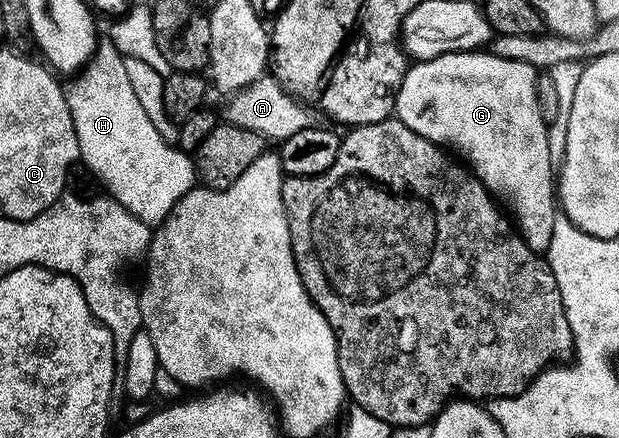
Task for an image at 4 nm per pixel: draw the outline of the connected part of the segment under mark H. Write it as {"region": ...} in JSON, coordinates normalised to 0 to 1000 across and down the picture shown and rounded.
{"region":[[[163,91],[132,164],[115,178],[107,219],[126,308],[128,365],[153,400],[173,447],[250,518],[318,420],[317,379],[299,342],[268,326],[255,304],[216,217],[200,135],[181,96]]]}

